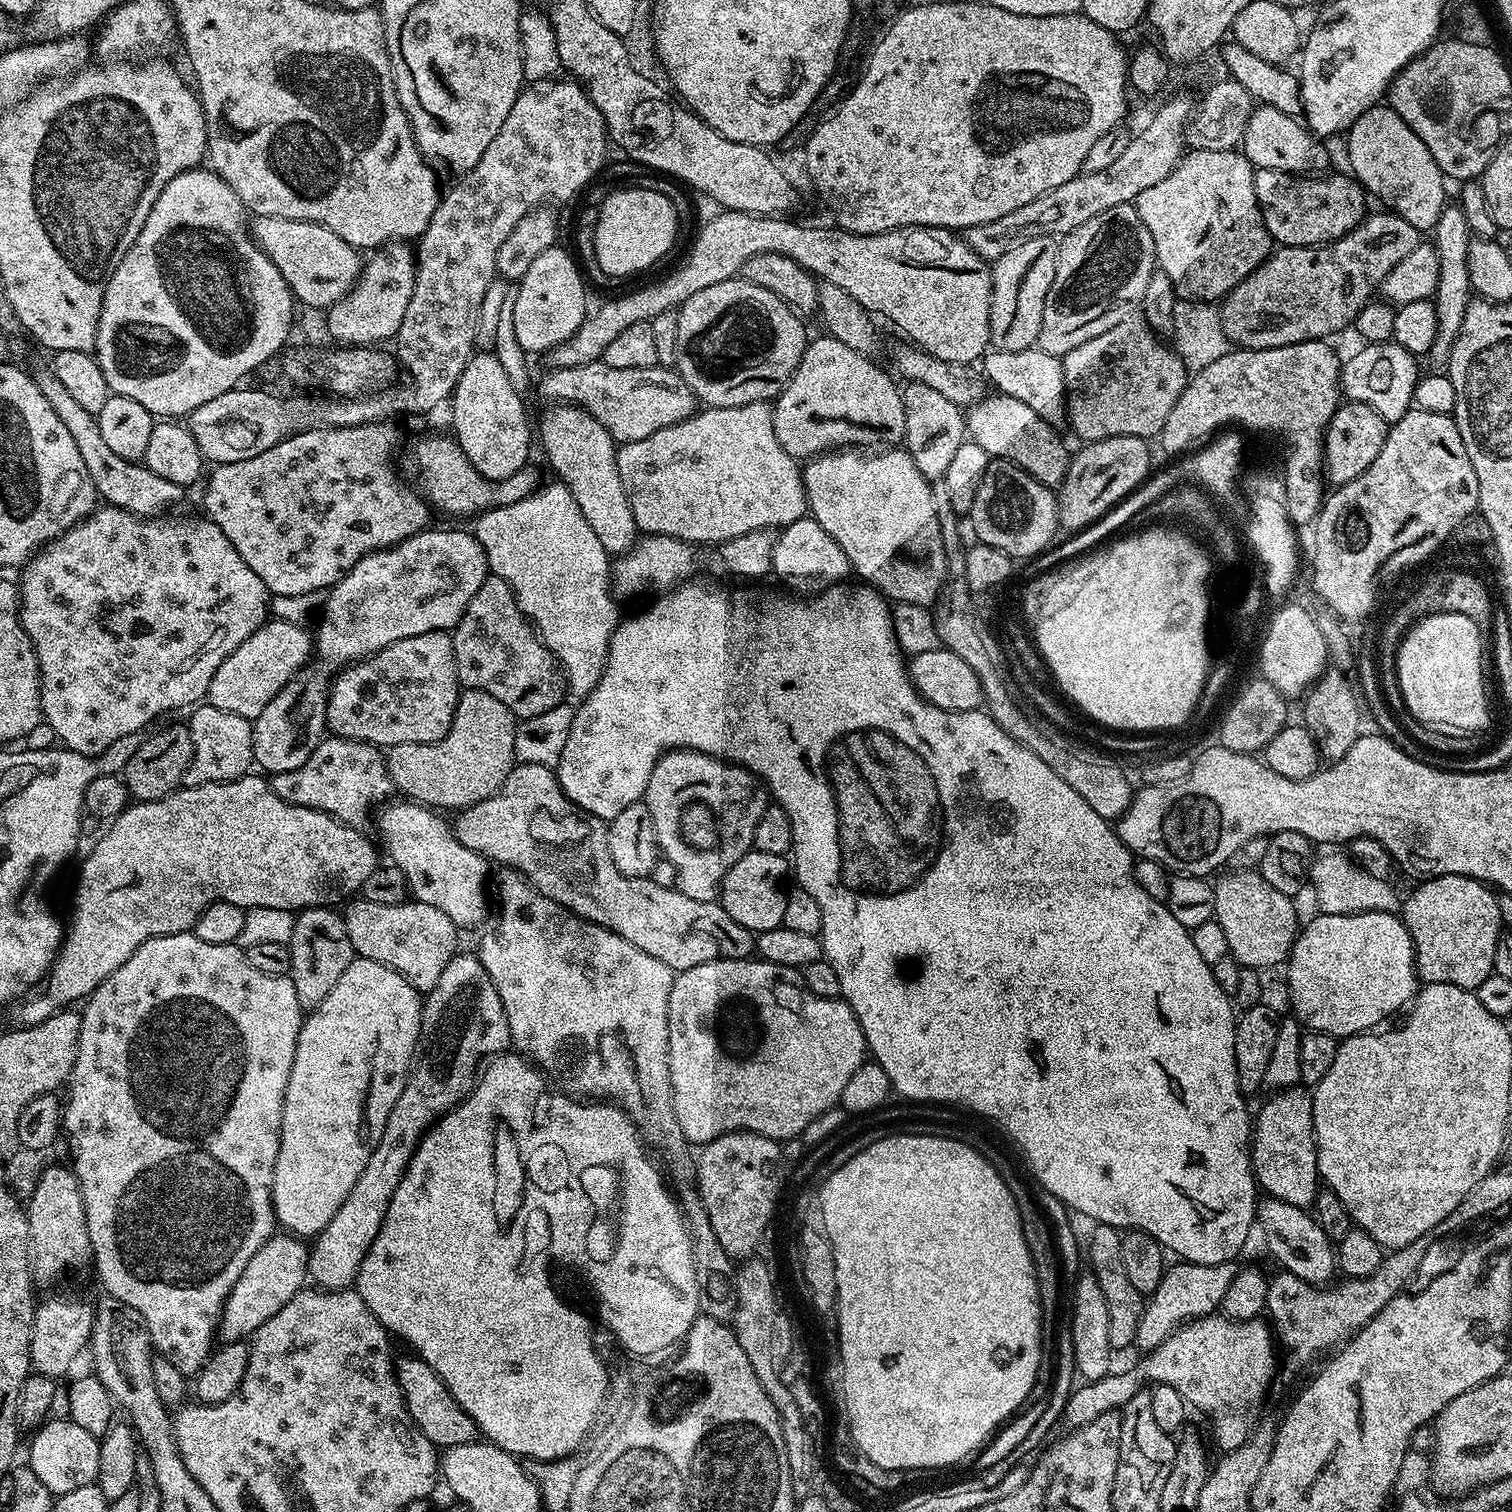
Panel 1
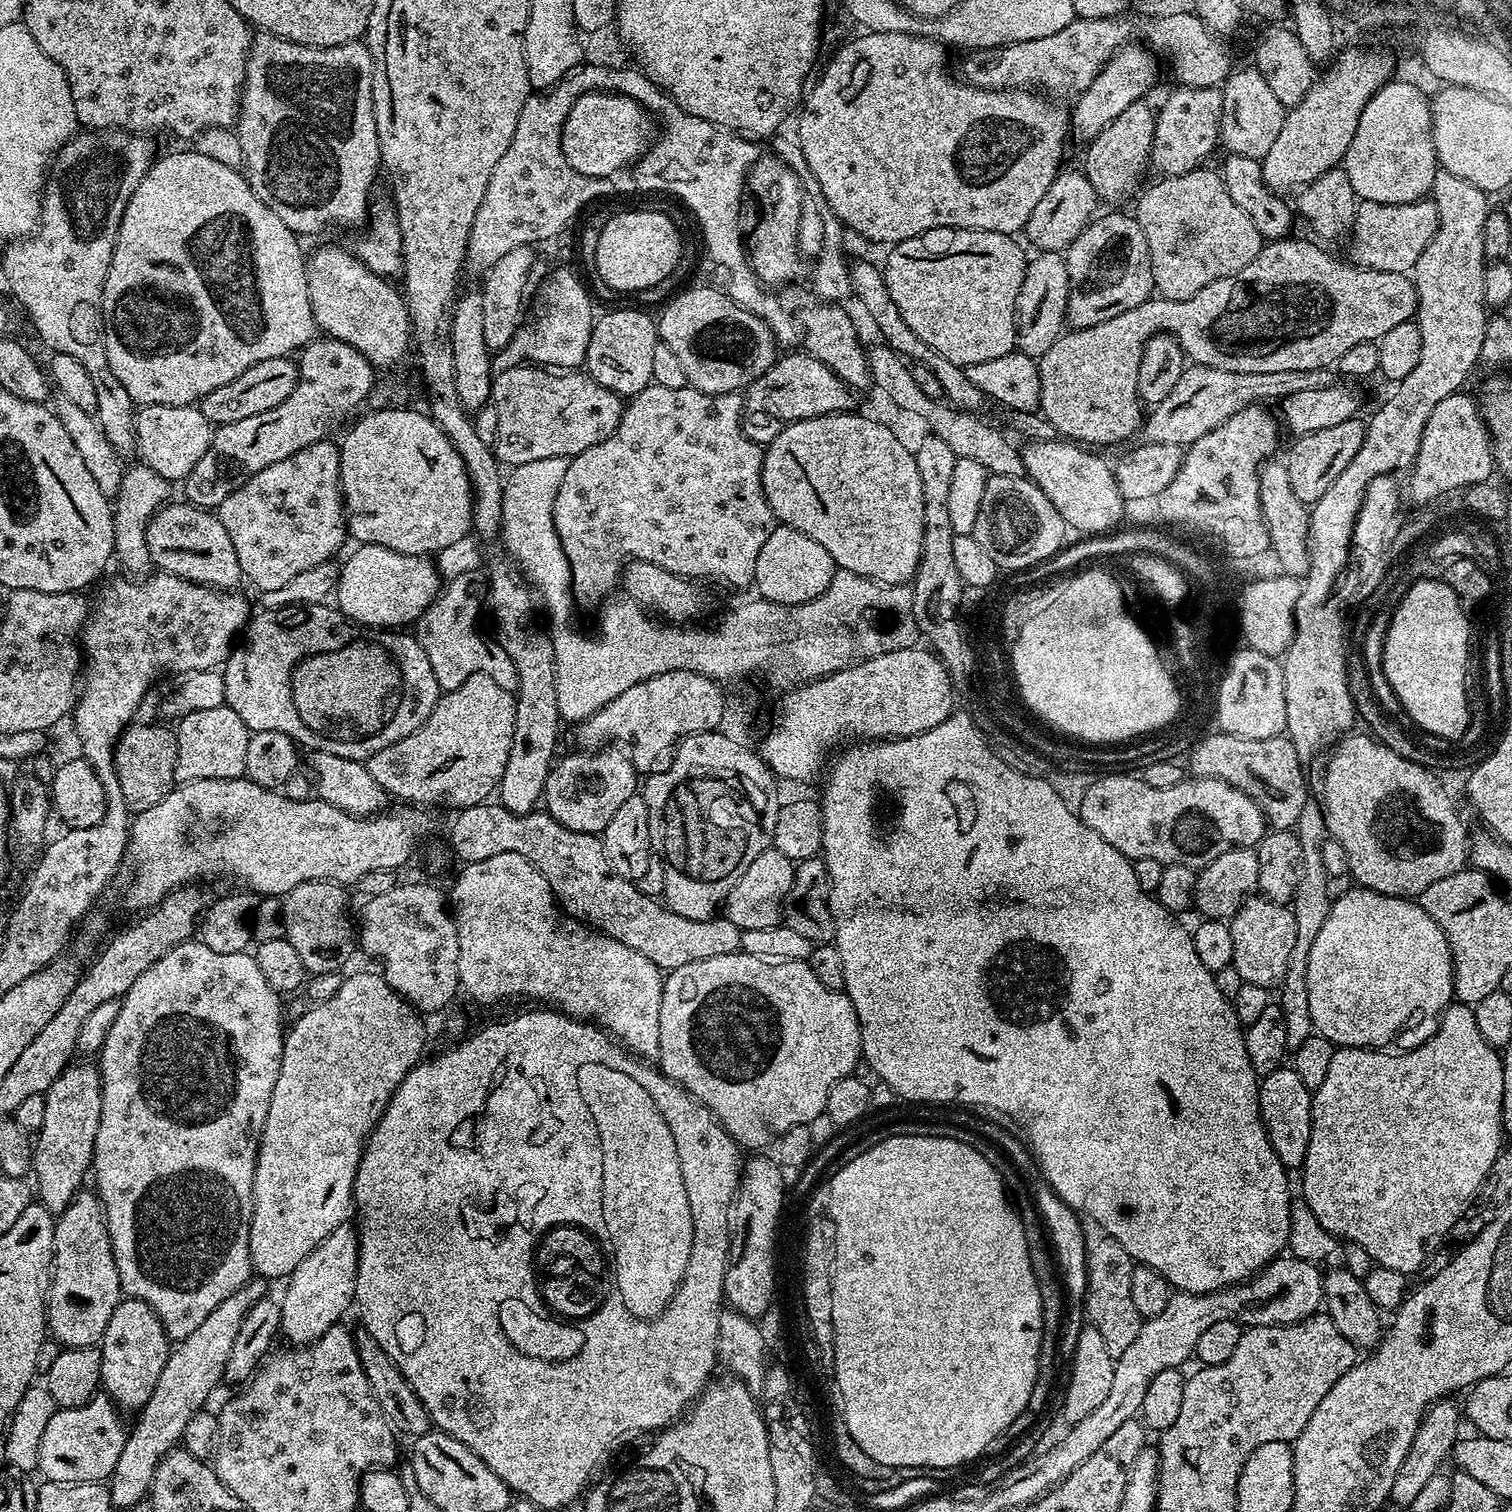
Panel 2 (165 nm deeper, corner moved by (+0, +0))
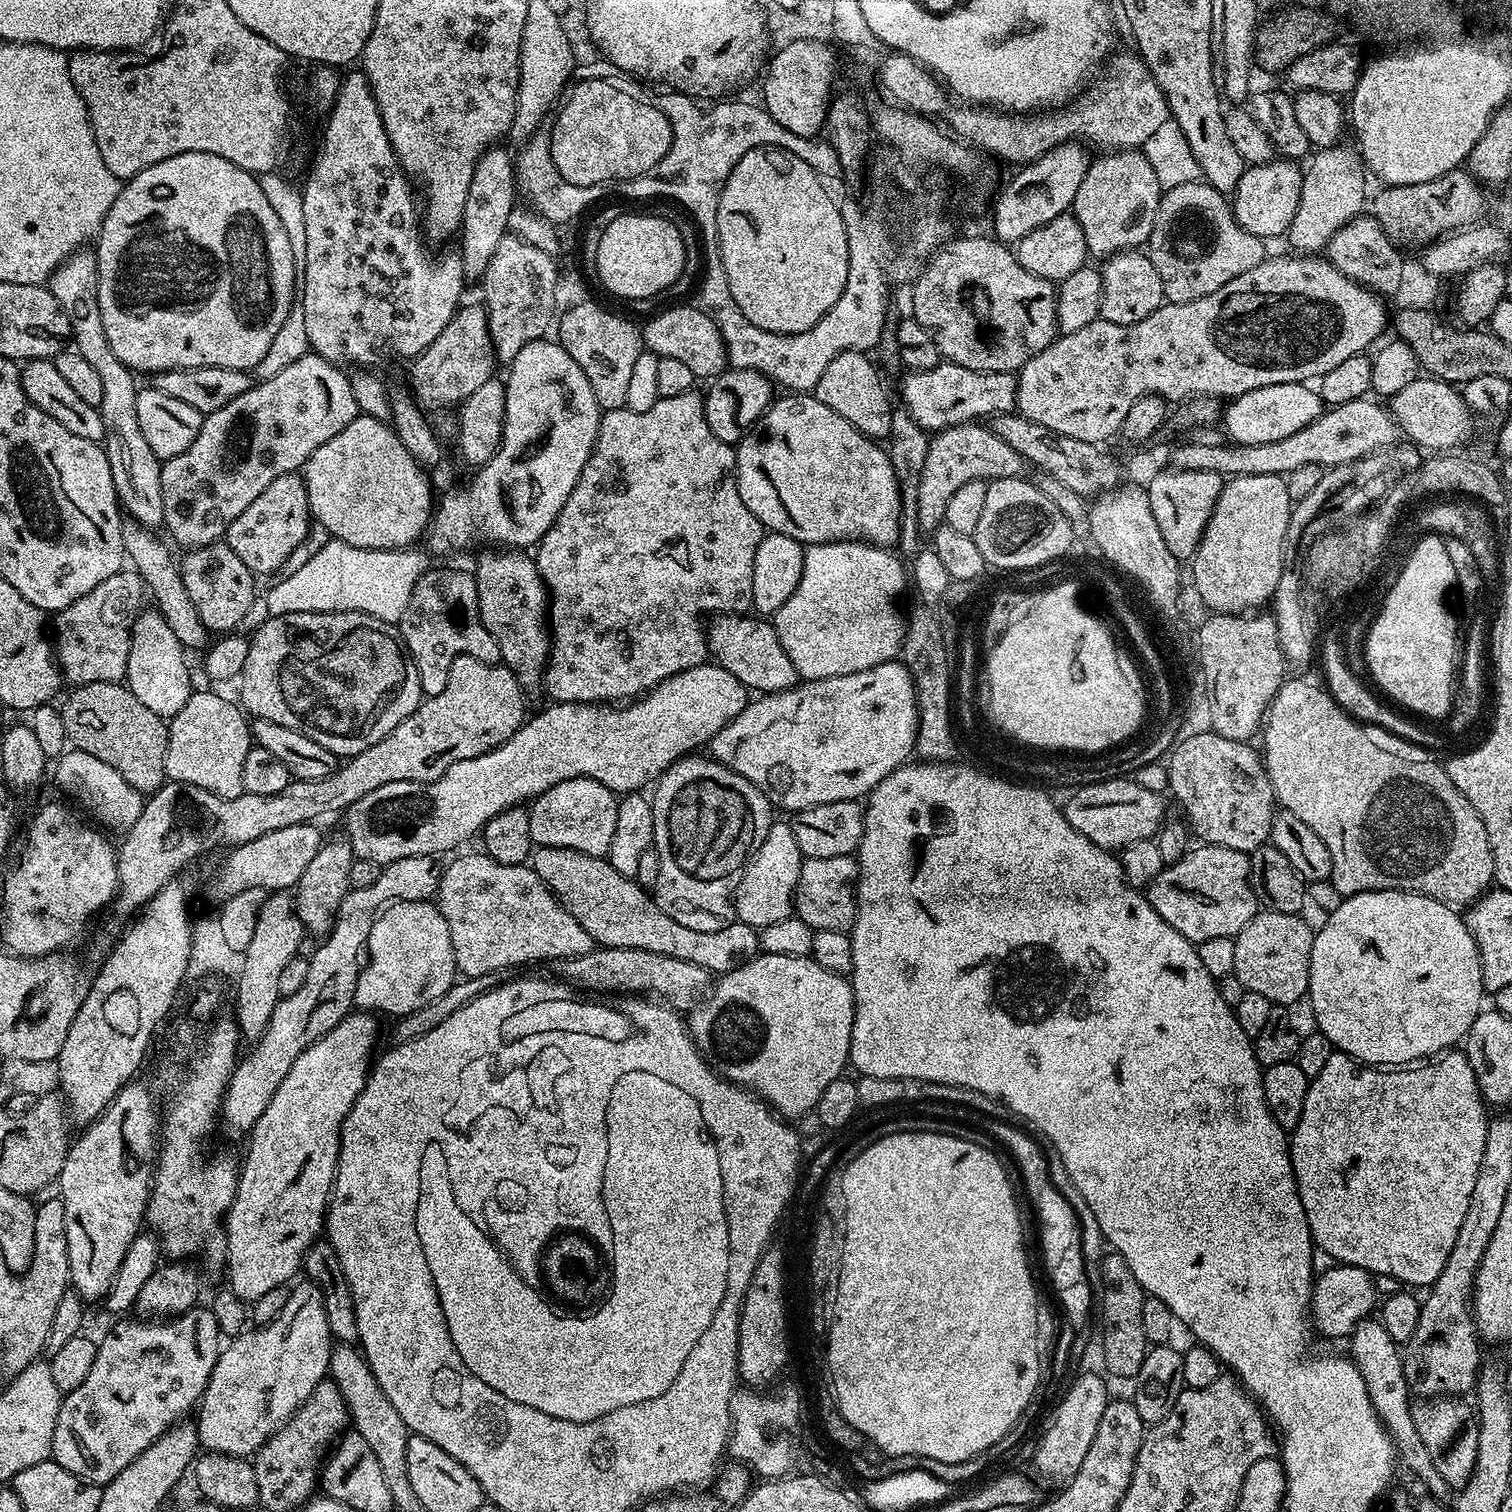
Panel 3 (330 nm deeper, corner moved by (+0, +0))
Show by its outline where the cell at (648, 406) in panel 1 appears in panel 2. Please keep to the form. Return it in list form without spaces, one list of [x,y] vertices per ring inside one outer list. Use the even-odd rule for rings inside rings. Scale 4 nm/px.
[[[521,366],[511,368],[505,372],[497,372],[492,378],[492,398],[490,401],[490,408],[496,411],[496,444],[494,440],[496,459],[500,461],[501,465],[515,466],[517,464],[525,464],[526,462],[534,462],[538,458],[554,458],[555,456],[571,458],[582,454],[582,450],[586,450],[590,446],[598,446],[598,442],[602,442],[606,438],[610,438],[610,434],[614,434],[614,430],[624,414],[625,407],[625,401],[617,392],[606,390],[606,386],[602,386],[584,370],[564,370],[559,374],[553,374],[540,366]]]

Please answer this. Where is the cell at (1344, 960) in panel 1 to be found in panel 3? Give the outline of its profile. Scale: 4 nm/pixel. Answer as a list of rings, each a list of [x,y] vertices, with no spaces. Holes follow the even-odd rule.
[[[1378,890],[1341,899],[1338,910],[1327,913],[1325,920],[1328,921],[1321,928],[1317,927],[1312,937],[1307,998],[1313,1004],[1318,1030],[1330,1041],[1335,1051],[1344,1052],[1365,1066],[1412,1066],[1455,1049],[1467,1037],[1470,1026],[1474,1026],[1474,1018],[1482,1010],[1480,999],[1485,999],[1486,993],[1478,946],[1470,934],[1465,917],[1456,912],[1459,911],[1453,905],[1417,892]]]

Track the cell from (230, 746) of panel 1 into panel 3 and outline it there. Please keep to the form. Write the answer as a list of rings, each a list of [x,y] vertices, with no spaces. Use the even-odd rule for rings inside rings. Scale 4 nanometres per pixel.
[[[193,691],[192,697],[186,702],[186,706],[182,706],[182,710],[178,710],[178,714],[171,717],[168,724],[168,749],[166,750],[166,777],[169,781],[177,784],[189,784],[190,786],[198,786],[202,790],[210,790],[210,794],[218,794],[222,798],[238,798],[244,792],[243,786],[243,767],[246,763],[247,752],[254,747],[252,738],[252,729],[250,727],[249,717],[246,715],[243,707],[239,703],[227,700],[224,696],[219,696],[216,692],[200,692]]]

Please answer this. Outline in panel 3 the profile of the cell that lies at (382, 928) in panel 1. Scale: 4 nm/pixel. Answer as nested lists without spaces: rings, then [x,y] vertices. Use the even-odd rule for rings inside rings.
[[[399,900],[385,908],[377,916],[370,930],[370,938],[366,949],[366,963],[361,967],[360,977],[356,983],[357,1009],[369,1014],[385,1012],[391,1018],[399,1018],[416,1012],[426,1002],[434,1002],[434,998],[442,998],[446,990],[458,979],[454,946],[450,942],[450,926],[446,926],[446,918],[442,918],[439,907],[426,900]]]

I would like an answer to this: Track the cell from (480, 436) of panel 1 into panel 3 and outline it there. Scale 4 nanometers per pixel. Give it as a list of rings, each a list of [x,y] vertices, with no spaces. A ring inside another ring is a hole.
[[[493,146],[484,153],[474,170],[474,178],[470,182],[470,194],[466,198],[464,223],[458,233],[460,240],[460,261],[464,267],[465,277],[469,281],[479,281],[490,266],[490,260],[498,250],[498,246],[509,235],[510,214],[517,211],[516,166],[513,153],[508,153],[504,146]]]

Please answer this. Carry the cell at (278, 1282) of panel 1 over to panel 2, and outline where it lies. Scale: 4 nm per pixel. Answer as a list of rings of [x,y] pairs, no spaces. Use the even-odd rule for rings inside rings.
[[[263,1279],[249,1280],[244,1287],[230,1294],[226,1302],[218,1302],[190,1338],[179,1341],[169,1351],[158,1386],[154,1386],[150,1402],[146,1402],[135,1417],[136,1425],[133,1428],[131,1425],[125,1435],[122,1454],[118,1454],[118,1462],[107,1481],[113,1509],[135,1509],[149,1495],[158,1462],[183,1441],[186,1422],[207,1405],[204,1403],[211,1398],[212,1391],[221,1387],[230,1349],[234,1346],[234,1338],[238,1338],[238,1326],[242,1326],[242,1318],[246,1318],[248,1308],[254,1306],[254,1302],[265,1299],[264,1287]]]

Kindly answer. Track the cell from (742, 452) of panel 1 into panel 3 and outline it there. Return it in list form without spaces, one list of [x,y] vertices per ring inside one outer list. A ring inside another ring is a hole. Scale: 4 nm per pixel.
[[[693,390],[686,394],[678,394],[677,396],[662,396],[653,399],[653,401],[653,404],[650,405],[645,412],[631,412],[631,407],[625,406],[623,408],[609,408],[601,415],[598,438],[596,439],[595,446],[592,448],[590,458],[586,462],[586,466],[582,470],[582,474],[578,478],[578,482],[574,486],[570,498],[566,498],[566,506],[562,506],[558,518],[554,522],[554,526],[550,526],[550,530],[542,537],[534,552],[536,565],[540,571],[540,576],[544,580],[544,587],[548,589],[550,597],[550,635],[552,637],[552,650],[548,654],[548,665],[544,668],[542,688],[545,688],[545,690],[548,691],[549,697],[547,699],[558,704],[631,702],[649,692],[654,686],[658,686],[666,678],[670,678],[674,674],[682,674],[686,670],[690,670],[694,666],[705,663],[705,661],[709,659],[710,653],[708,651],[706,624],[705,621],[700,621],[700,616],[712,618],[717,614],[744,614],[752,608],[754,554],[758,554],[758,546],[766,534],[766,529],[763,524],[758,522],[758,518],[754,518],[754,514],[750,514],[750,510],[746,510],[746,506],[742,502],[742,498],[738,492],[738,486],[736,485],[736,449],[733,445],[722,442],[718,438],[714,438],[714,434],[710,430],[710,426],[704,417],[704,398],[699,391]]]

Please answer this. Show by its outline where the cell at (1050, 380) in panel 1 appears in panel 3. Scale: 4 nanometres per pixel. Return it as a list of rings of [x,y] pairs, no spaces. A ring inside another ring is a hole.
[[[942,362],[933,368],[909,371],[907,375],[900,388],[904,395],[903,407],[918,426],[932,434],[951,424],[971,424],[993,416],[1007,416],[1016,406],[1016,376],[1010,372],[979,372]]]

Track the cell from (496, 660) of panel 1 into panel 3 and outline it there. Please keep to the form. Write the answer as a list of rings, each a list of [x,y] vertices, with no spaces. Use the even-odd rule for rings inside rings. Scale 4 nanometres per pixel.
[[[429,567],[428,571],[423,572],[418,578],[410,594],[410,602],[405,606],[402,618],[398,621],[398,627],[400,636],[408,647],[408,653],[414,658],[414,666],[418,666],[418,682],[425,697],[442,694],[454,658],[473,656],[487,664],[501,663],[498,642],[494,642],[490,630],[486,630],[486,626],[480,621],[476,577],[471,571],[463,572],[460,568]]]

